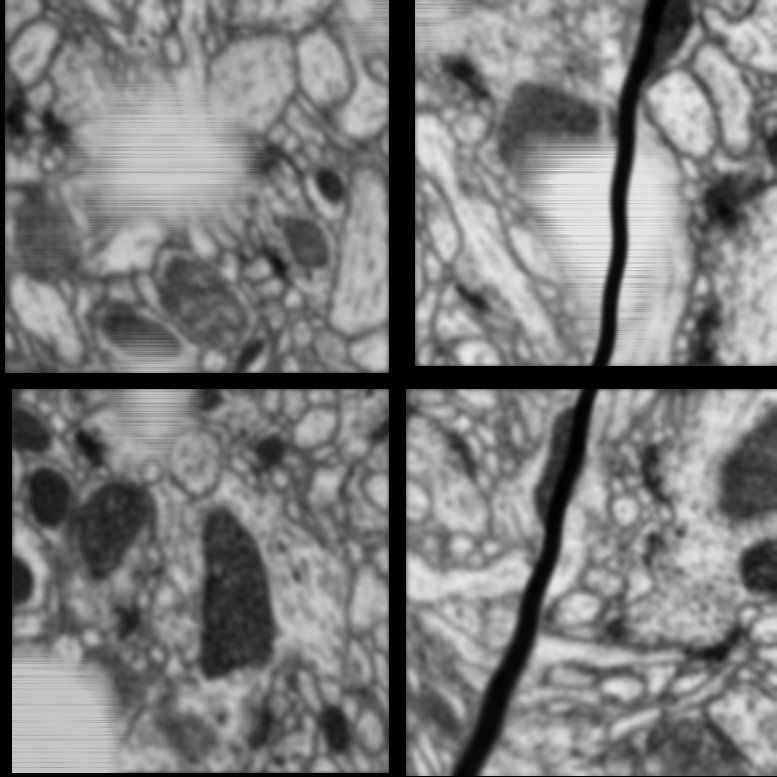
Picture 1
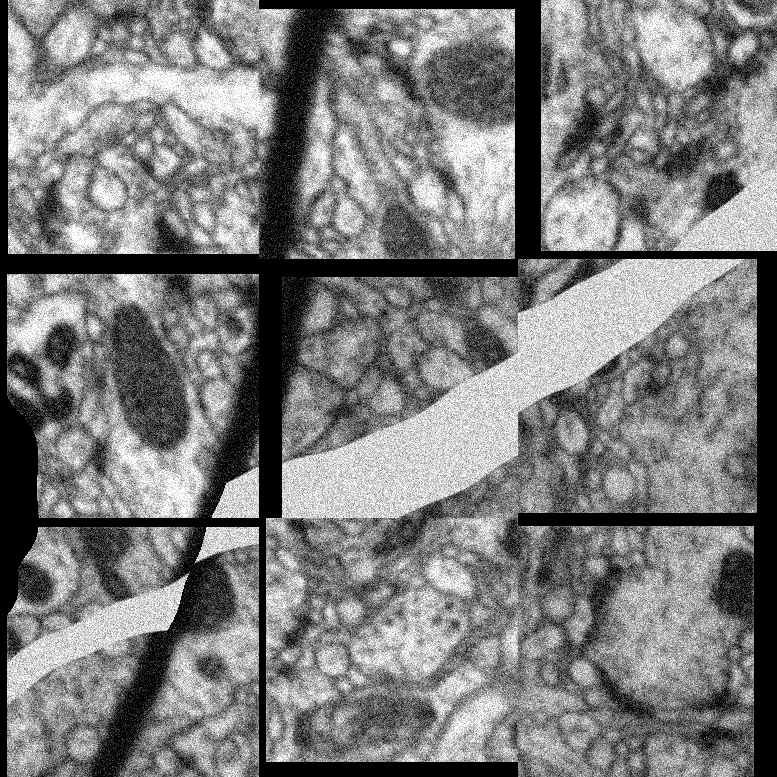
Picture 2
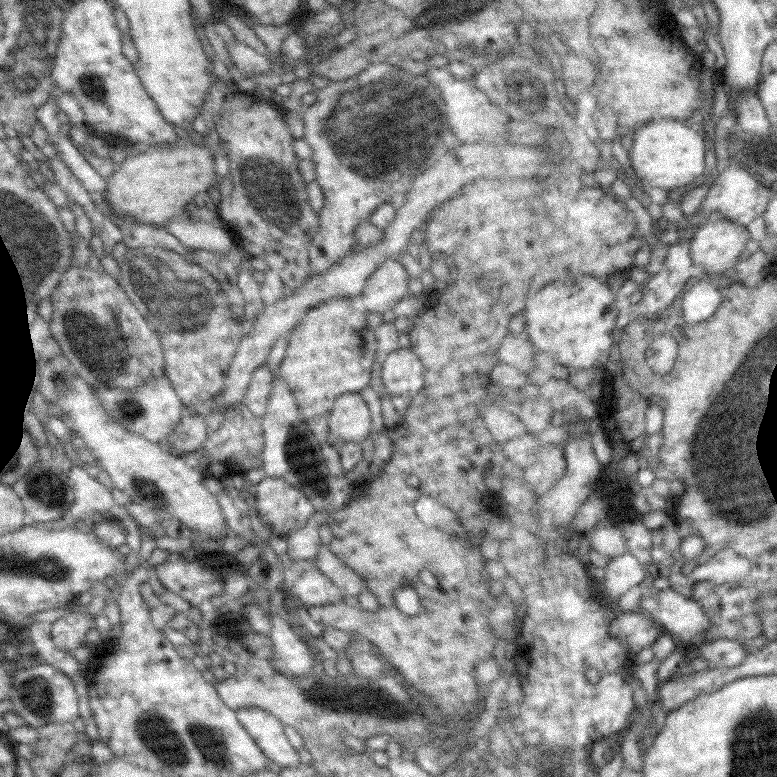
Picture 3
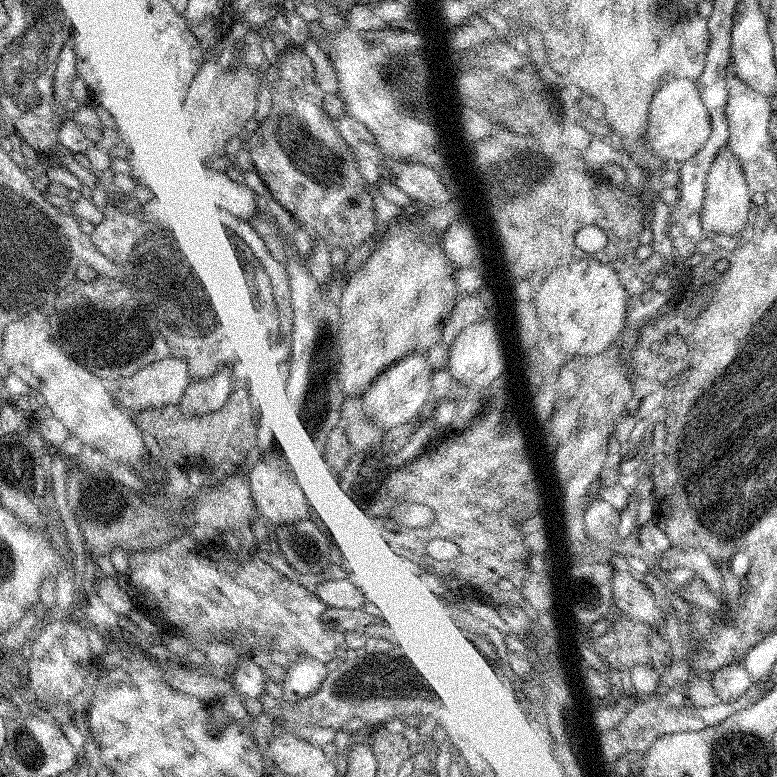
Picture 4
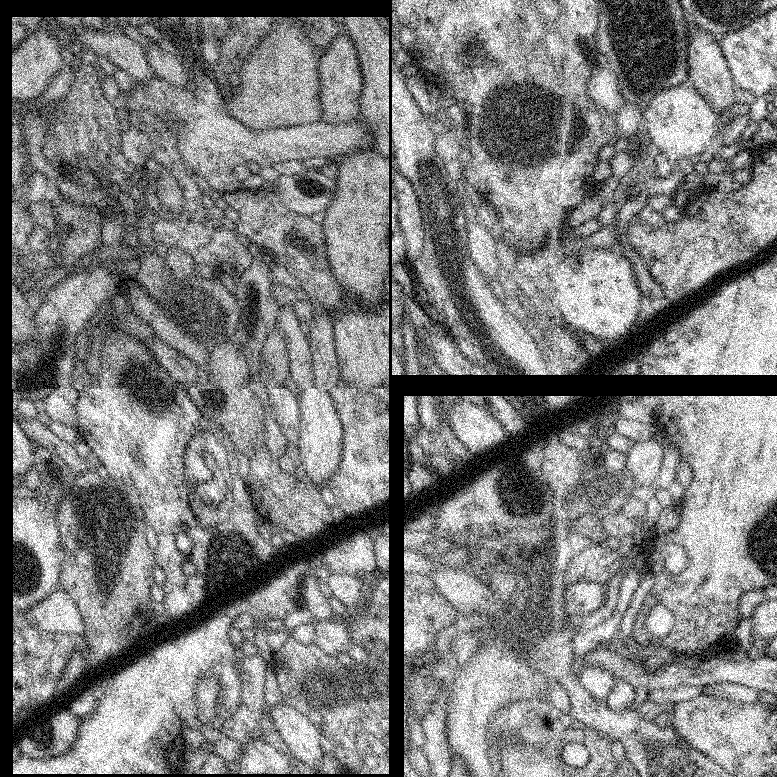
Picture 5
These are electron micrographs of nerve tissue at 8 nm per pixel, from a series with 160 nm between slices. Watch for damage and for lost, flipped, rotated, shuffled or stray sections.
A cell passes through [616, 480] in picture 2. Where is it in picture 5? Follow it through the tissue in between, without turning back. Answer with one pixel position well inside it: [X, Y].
[645, 461]

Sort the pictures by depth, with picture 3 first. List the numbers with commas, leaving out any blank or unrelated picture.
3, 4, 1, 5, 2

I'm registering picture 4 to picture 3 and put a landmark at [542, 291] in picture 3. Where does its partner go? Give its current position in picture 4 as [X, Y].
[547, 279]

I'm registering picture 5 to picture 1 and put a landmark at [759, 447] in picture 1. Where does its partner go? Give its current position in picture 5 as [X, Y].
[749, 370]

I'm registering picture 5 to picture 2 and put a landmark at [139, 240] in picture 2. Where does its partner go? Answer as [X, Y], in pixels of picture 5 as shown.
[118, 264]

